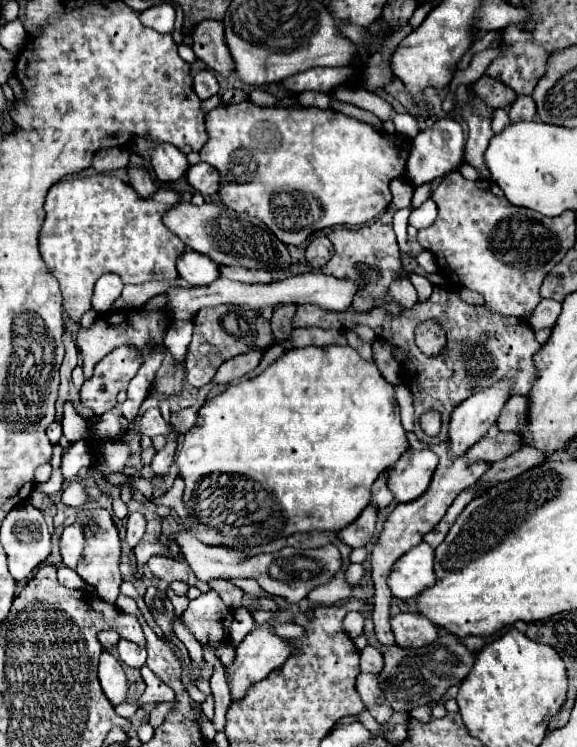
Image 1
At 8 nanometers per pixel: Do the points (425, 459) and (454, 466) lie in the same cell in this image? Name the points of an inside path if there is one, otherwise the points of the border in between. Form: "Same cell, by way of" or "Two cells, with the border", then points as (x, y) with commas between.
Two cells, with the border (418, 498), (427, 490), (428, 484), (430, 484), (439, 464), (439, 456), (434, 451), (431, 451), (431, 449), (421, 449), (421, 451), (410, 449)

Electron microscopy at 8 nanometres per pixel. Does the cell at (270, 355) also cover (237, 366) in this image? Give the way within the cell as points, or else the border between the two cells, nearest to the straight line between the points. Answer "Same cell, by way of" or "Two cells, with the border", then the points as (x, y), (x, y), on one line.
Two cells, with the border (247, 377), (248, 374), (259, 365), (261, 359), (263, 358), (263, 355), (265, 354), (266, 349)

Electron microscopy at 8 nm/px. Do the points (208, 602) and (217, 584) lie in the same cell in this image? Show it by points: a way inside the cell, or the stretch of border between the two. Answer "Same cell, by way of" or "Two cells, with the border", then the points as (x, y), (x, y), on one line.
Two cells, with the border (211, 589), (217, 591), (217, 593), (219, 593), (219, 595), (223, 598), (223, 601), (229, 607), (232, 607), (234, 609)

